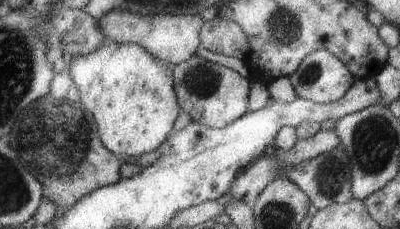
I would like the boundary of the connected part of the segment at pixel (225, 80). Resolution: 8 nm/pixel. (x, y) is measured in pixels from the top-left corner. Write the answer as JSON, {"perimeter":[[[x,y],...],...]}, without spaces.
{"perimeter":[[[195,55],[190,60],[176,65],[174,75],[182,109],[196,122],[205,123],[211,128],[225,128],[249,113],[248,96],[252,80],[249,77],[244,78],[236,70],[213,64]]]}

